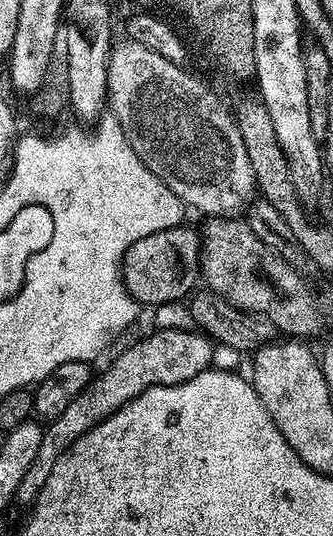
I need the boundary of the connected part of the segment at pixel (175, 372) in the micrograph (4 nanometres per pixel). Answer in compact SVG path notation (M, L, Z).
M157 328L153 332L154 334L149 334L146 338L131 343L101 375L98 373L92 379L85 390L74 396L67 408L63 409L57 418L52 419L44 427L43 444L39 444L39 452L35 455L35 460L31 460L31 468L27 468L27 472L23 472L23 480L19 480L19 488L16 492L18 499L22 498L26 504L32 503L37 497L37 491L47 486L47 476L51 476L51 470L57 466L59 460L64 459L65 454L75 444L75 440L86 437L89 431L95 430L99 423L107 421L117 410L123 409L131 400L135 400L143 392L147 392L156 386L177 387L212 367L212 352L215 343L208 334L198 332L196 329L161 330Z

